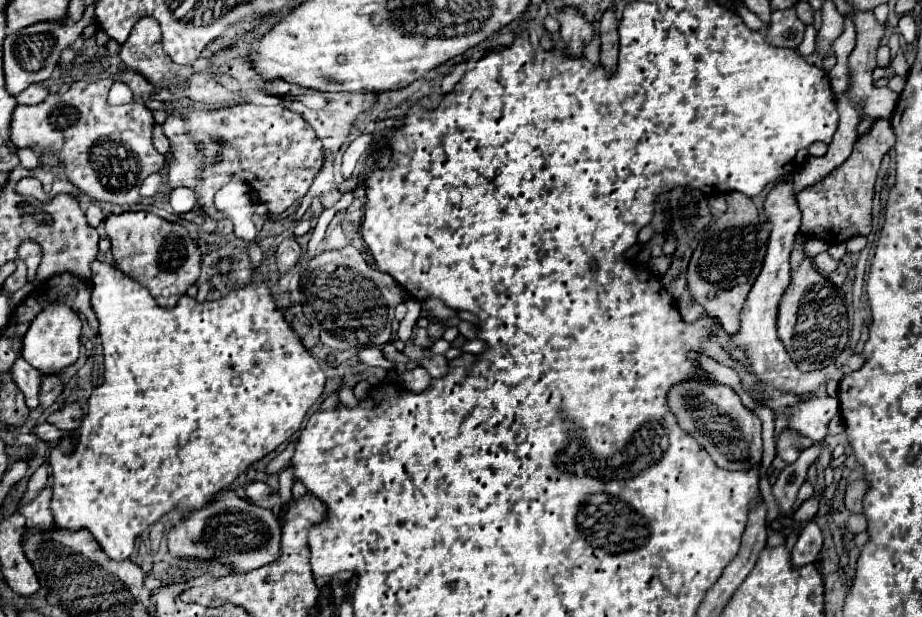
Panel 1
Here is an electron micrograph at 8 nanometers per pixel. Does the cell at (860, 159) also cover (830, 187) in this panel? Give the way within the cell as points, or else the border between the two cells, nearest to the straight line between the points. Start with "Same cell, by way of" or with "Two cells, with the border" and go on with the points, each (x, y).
Same cell, by way of (840, 173), (834, 186)

